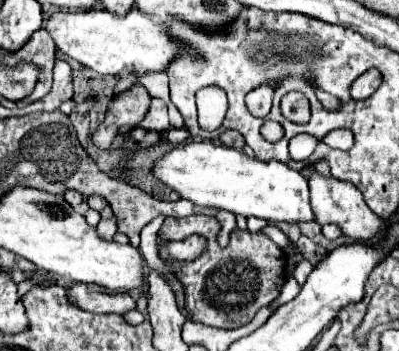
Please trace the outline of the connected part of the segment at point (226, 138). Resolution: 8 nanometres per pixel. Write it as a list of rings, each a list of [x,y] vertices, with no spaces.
[[[224,131],[220,135],[220,143],[226,145],[226,147],[234,147],[234,149],[242,149],[246,145],[244,137],[238,131]]]

